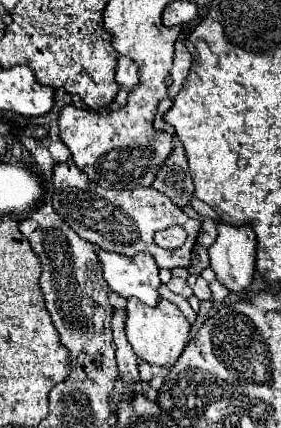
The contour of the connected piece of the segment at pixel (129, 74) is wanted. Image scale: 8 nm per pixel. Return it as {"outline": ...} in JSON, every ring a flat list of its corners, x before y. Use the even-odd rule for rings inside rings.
{"outline":[[119,56,115,80,123,88,129,88,129,90,135,88,139,84,139,68,137,68,137,64,127,56]]}

